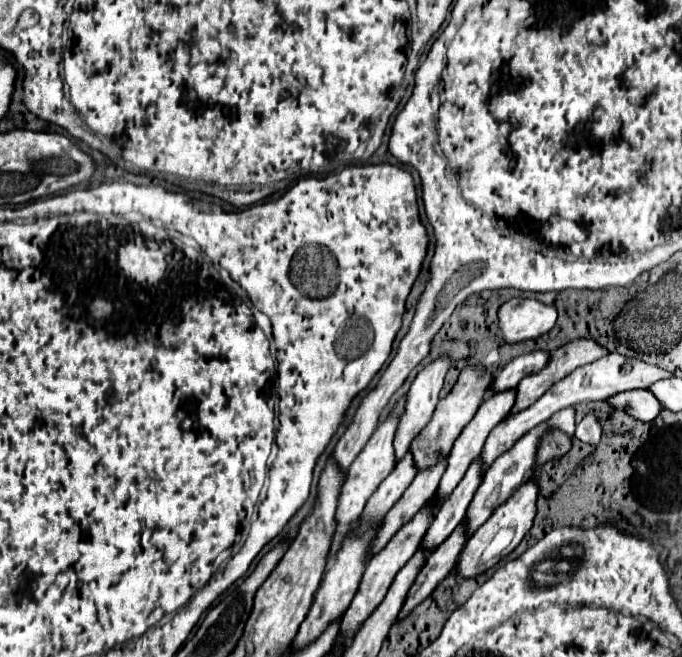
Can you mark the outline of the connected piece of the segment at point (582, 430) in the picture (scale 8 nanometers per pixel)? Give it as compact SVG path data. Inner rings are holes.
M588 414L582 418L582 422L576 426L576 438L580 438L586 444L598 444L602 434L602 424L596 414Z

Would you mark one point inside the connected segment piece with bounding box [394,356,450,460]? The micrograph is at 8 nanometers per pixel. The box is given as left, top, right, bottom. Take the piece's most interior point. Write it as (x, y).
(423, 396)

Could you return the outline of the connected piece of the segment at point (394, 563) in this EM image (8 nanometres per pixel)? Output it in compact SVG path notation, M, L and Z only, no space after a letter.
M434 496L418 510L418 514L414 514L414 518L410 522L406 522L392 538L390 542L372 556L372 560L368 560L368 566L366 566L366 572L362 576L362 582L360 582L360 588L352 600L352 604L348 606L348 610L344 612L342 616L342 628L340 628L340 634L344 634L346 638L352 638L356 634L356 630L360 628L360 624L372 614L372 610L384 600L394 576L398 574L398 570L412 558L412 554L418 550L420 542L424 540L424 534L428 532L430 528L430 522L434 520L434 514L436 514L436 500Z

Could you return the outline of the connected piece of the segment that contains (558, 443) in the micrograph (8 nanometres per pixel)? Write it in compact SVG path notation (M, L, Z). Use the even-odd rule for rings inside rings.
M552 432L550 436L544 436L542 438L542 444L538 448L538 454L536 454L536 468L540 468L542 464L558 458L558 456L564 456L568 450L570 450L570 436L562 434L562 432Z

